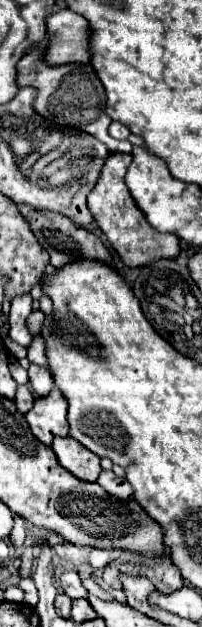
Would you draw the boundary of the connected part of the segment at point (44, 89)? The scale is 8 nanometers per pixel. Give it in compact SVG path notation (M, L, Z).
M34 49L32 55L24 55L18 65L16 65L16 83L20 87L34 87L36 89L36 99L34 99L34 111L42 115L44 119L60 125L60 127L72 127L84 133L94 135L102 143L108 145L110 151L118 153L130 153L132 145L124 141L116 141L108 135L108 125L110 119L106 117L106 93L92 71L90 65L60 65L60 67L50 67L42 63L42 49Z

